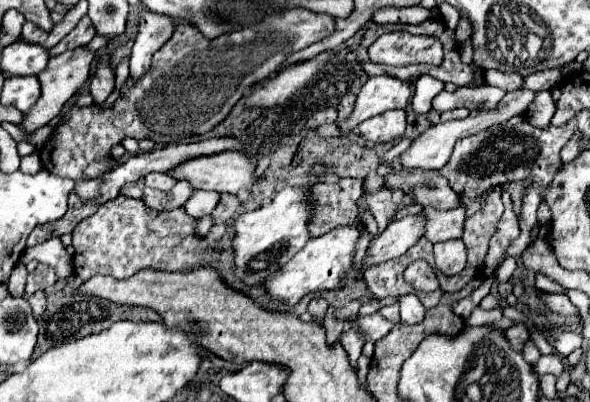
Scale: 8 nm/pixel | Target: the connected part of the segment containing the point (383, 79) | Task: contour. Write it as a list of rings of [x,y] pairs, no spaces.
[[[371,76],[357,96],[353,116],[349,116],[345,124],[339,124],[339,128],[349,134],[365,118],[383,114],[393,108],[405,108],[411,102],[411,96],[413,90],[409,82],[395,76]]]

